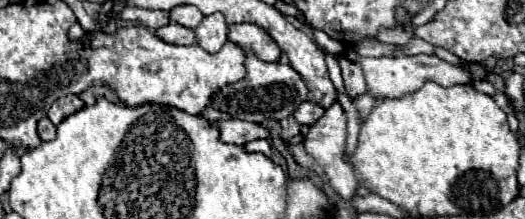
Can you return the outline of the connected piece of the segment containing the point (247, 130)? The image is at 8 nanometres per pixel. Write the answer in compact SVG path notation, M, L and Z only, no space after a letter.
M223 119L213 121L213 125L219 129L219 141L233 143L233 145L245 145L253 139L267 139L269 131L259 123L249 123L241 119Z

